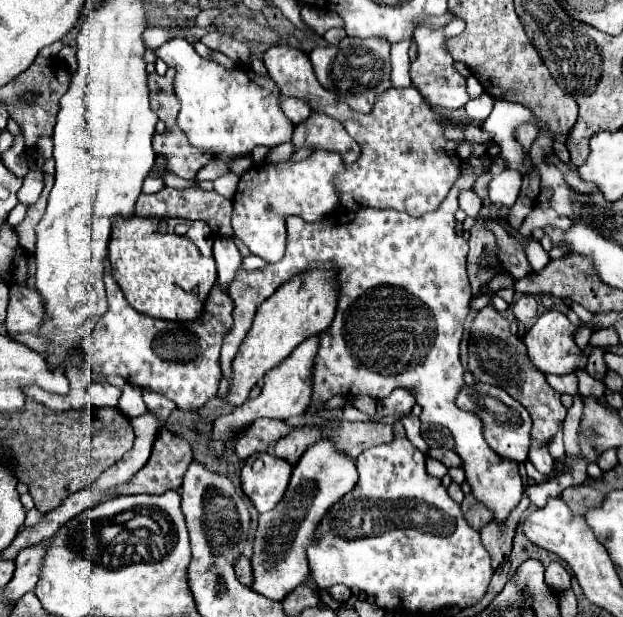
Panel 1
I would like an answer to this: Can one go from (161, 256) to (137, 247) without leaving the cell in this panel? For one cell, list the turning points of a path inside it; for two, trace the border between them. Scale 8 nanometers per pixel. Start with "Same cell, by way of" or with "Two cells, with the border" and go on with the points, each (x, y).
Same cell, by way of (151, 244)

